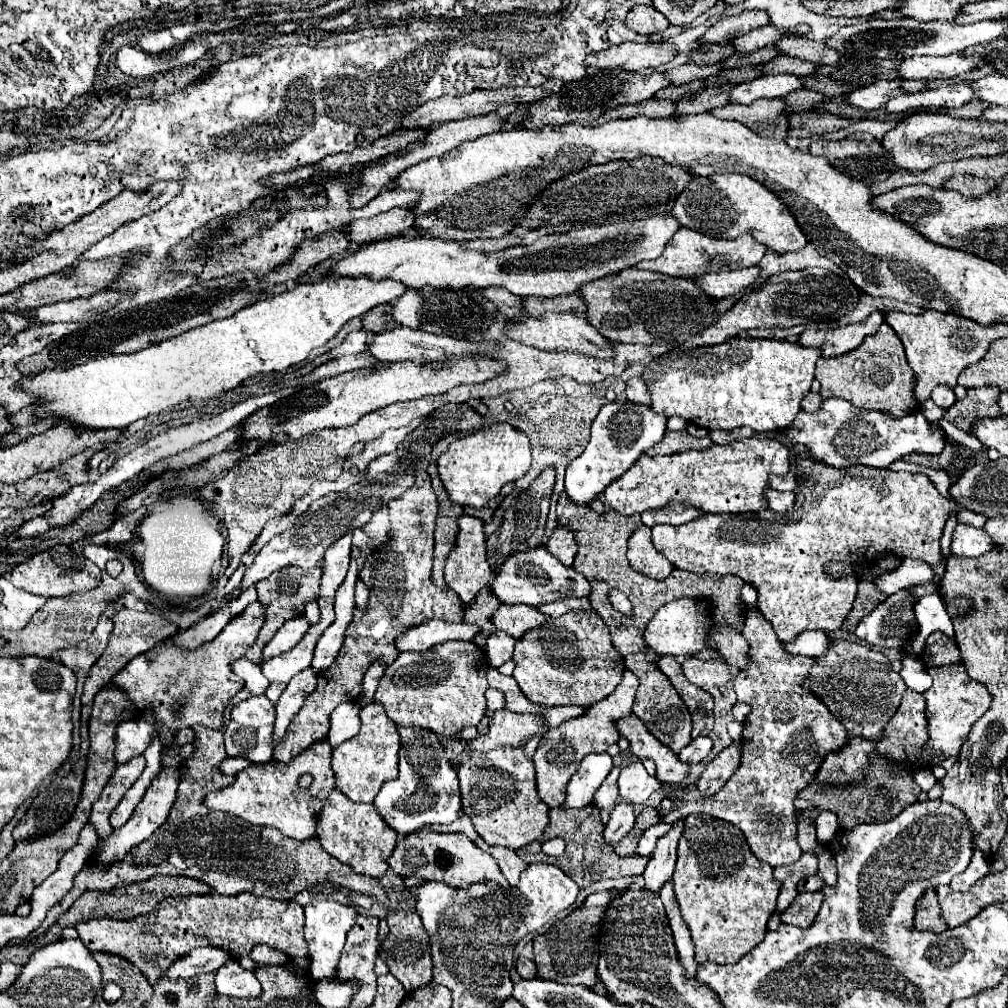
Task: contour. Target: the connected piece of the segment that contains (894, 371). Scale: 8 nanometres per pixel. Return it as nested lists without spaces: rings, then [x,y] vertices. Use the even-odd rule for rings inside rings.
[[[883,323],[875,335],[865,337],[861,347],[853,349],[851,353],[833,359],[821,357],[817,361],[815,379],[821,383],[823,397],[839,397],[859,409],[877,409],[893,417],[903,417],[919,411],[921,407],[913,395],[915,379],[913,369],[905,359],[903,343],[887,323]]]

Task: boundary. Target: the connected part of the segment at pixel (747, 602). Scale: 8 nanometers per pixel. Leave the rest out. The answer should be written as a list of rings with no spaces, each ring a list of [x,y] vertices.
[[[745,583],[743,587],[741,587],[741,601],[743,601],[743,605],[747,607],[747,609],[753,609],[753,607],[757,607],[757,595],[755,595],[757,591],[753,591],[753,587],[749,587],[749,583]]]

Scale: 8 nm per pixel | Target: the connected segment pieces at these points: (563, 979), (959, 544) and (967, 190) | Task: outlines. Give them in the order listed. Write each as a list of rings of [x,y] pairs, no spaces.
[[[599,891],[585,899],[585,903],[569,913],[563,921],[555,923],[547,933],[533,939],[533,955],[537,965],[537,979],[549,979],[557,983],[569,983],[569,985],[581,985],[581,987],[593,987],[597,981],[595,969],[597,969],[597,927],[603,919],[605,907],[609,905],[609,899],[617,897],[621,891]]]
[[[959,523],[955,531],[961,531],[961,535],[953,535],[951,541],[951,553],[957,557],[979,557],[993,547],[993,541],[985,529],[975,529],[971,525]]]
[[[953,175],[949,181],[943,183],[945,189],[957,189],[963,195],[981,195],[985,191],[991,191],[995,187],[995,181],[989,177],[977,177],[977,175]]]

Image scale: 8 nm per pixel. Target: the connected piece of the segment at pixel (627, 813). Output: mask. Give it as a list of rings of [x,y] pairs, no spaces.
[[[621,801],[613,807],[609,823],[605,825],[605,841],[607,843],[615,843],[617,839],[623,839],[631,827],[635,825],[635,813],[633,813],[633,805],[627,801]]]

